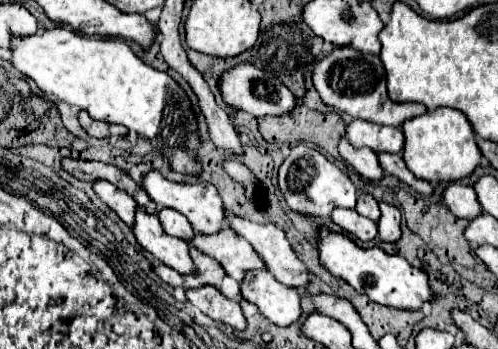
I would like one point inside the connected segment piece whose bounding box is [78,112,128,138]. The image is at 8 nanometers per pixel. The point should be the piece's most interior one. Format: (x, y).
(95, 128)

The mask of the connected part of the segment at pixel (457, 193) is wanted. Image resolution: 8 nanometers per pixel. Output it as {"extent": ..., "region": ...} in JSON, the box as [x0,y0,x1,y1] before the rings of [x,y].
{"extent":[442,182,482,220],"region":[[[460,182],[450,184],[444,190],[442,200],[454,212],[454,216],[464,218],[464,220],[472,220],[472,218],[476,218],[482,212],[482,208],[480,208],[480,204],[476,200],[474,188],[472,186],[464,186]]]}

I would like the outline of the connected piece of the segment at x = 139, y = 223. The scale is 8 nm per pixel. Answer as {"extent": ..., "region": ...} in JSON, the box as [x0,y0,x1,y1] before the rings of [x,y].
{"extent":[134,208,194,274],"region":[[[144,208],[136,210],[136,226],[134,226],[134,236],[138,244],[148,250],[152,256],[156,256],[162,264],[174,268],[180,274],[194,274],[194,262],[190,260],[190,246],[184,240],[178,240],[174,236],[168,236],[160,220],[152,214],[146,214]]]}

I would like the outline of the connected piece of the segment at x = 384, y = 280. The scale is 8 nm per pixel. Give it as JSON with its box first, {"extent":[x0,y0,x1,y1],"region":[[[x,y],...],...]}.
{"extent":[320,230,436,310],"region":[[[320,230],[320,262],[334,276],[346,280],[356,292],[366,294],[370,300],[398,308],[398,310],[420,310],[424,302],[432,302],[436,296],[428,284],[428,274],[420,268],[414,268],[402,256],[390,256],[380,248],[360,248],[348,236],[332,234],[330,230]]]}

